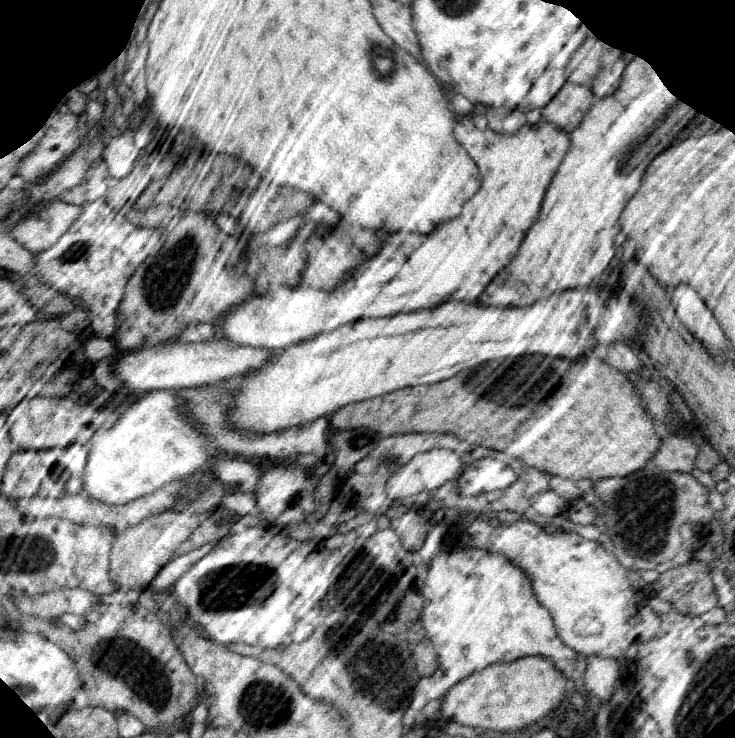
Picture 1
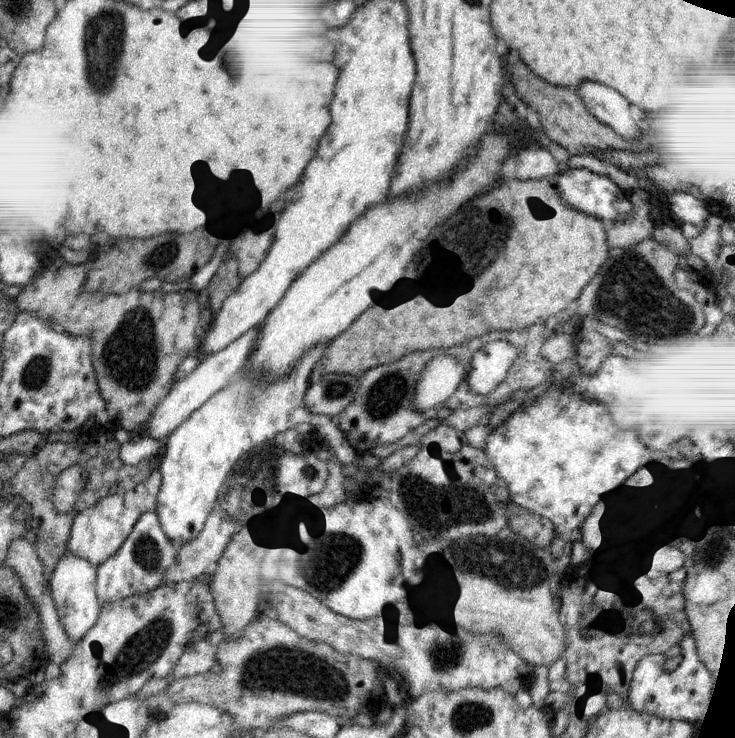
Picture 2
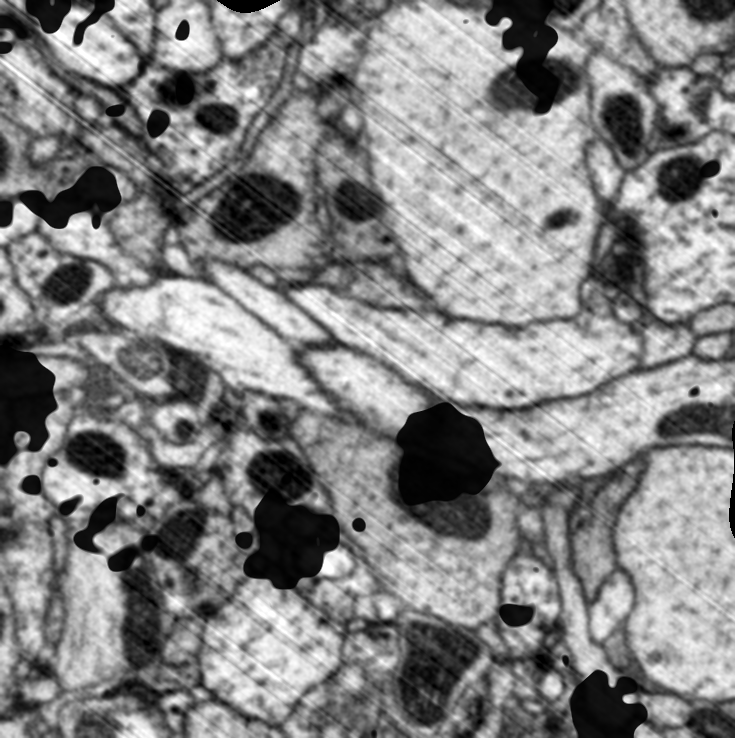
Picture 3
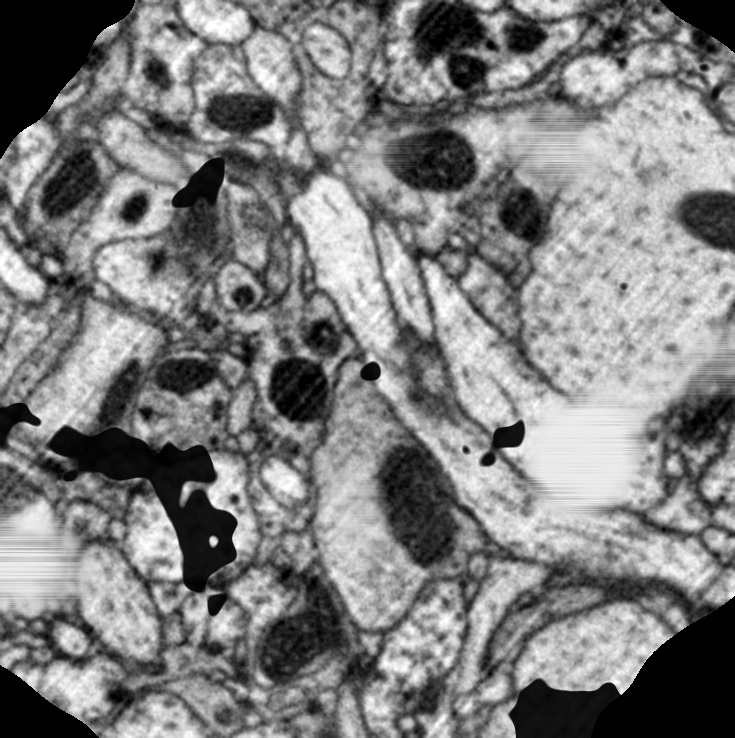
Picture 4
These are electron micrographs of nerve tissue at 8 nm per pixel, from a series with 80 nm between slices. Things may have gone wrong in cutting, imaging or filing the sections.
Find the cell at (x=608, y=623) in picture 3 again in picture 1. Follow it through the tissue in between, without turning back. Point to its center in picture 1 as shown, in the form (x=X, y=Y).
(x=692, y=310)

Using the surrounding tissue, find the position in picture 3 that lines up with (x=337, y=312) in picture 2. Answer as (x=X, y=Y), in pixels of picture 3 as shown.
(x=343, y=400)

